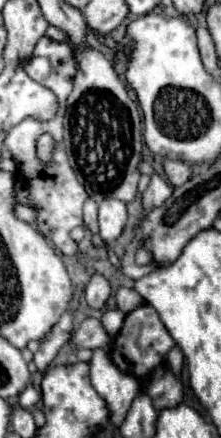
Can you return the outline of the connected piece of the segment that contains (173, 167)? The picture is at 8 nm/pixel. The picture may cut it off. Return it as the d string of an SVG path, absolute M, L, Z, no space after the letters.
M165 160L163 170L171 186L183 186L193 172L193 168L181 160Z

